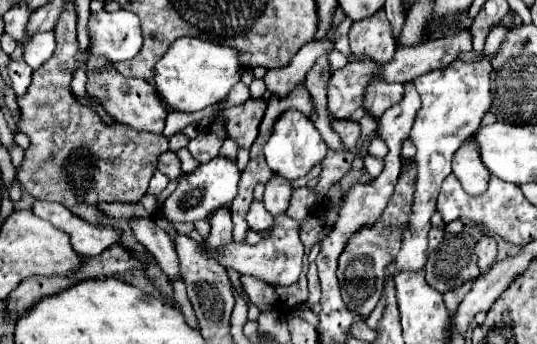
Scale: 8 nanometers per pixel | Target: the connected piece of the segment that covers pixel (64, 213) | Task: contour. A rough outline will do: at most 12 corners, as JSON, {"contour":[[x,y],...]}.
{"contour":[[36,200],[32,212],[70,236],[82,256],[116,244],[114,228],[94,226],[58,202]]}

